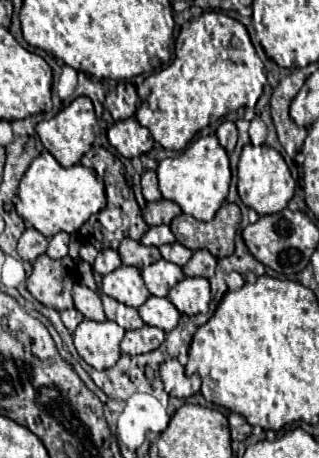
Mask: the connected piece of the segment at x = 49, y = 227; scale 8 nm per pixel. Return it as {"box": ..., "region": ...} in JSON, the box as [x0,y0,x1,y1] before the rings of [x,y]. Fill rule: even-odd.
{"box":[16,150,106,238],"region":[[[44,150],[38,158],[32,160],[18,186],[16,212],[24,222],[28,222],[46,238],[52,238],[58,232],[68,234],[76,232],[90,216],[98,214],[104,206],[106,206],[104,184],[96,176],[96,172],[82,164],[62,168],[48,150]]]}

